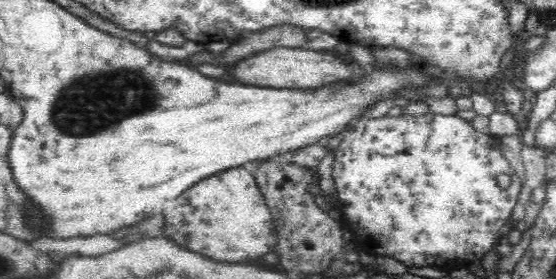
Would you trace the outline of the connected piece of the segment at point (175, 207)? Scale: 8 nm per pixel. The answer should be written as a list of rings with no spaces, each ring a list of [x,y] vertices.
[[[243,166],[216,173],[214,176],[207,177],[207,179],[203,179],[203,181],[195,183],[195,185],[193,185],[191,189],[187,189],[181,197],[177,197],[177,201],[171,201],[171,203],[165,203],[165,201],[163,201],[163,203],[159,203],[159,213],[155,211],[155,214],[163,215],[165,219],[165,233],[167,233],[167,237],[171,237],[177,245],[181,245],[181,247],[185,247],[185,249],[189,249],[189,251],[195,251],[195,253],[207,255],[207,257],[211,257],[211,259],[215,259],[215,261],[241,263],[241,261],[247,261],[247,259],[257,259],[259,255],[265,255],[265,253],[269,253],[269,251],[275,251],[274,247],[276,246],[278,240],[278,235],[276,234],[276,229],[274,228],[274,221],[270,216],[270,211],[266,206],[262,192],[257,186],[254,176],[251,175],[249,171],[245,170]]]

